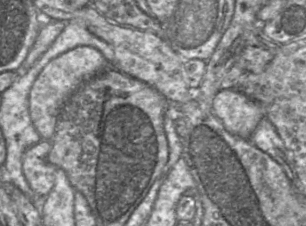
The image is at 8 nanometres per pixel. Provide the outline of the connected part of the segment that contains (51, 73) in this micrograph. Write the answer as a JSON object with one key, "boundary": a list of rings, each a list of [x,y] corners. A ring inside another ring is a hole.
{"boundary":[[[77,46],[52,59],[40,72],[29,94],[31,121],[43,140],[51,140],[55,133],[62,106],[73,92],[89,77],[109,67],[102,53],[90,46]]]}

